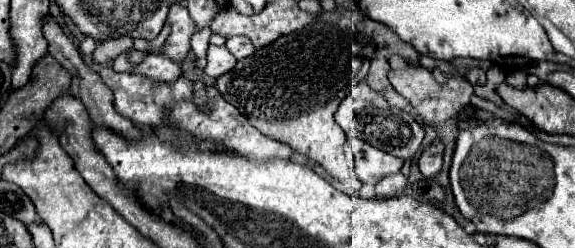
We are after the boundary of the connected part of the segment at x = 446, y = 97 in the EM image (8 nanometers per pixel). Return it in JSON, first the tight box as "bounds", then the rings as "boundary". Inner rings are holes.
{"bounds":[389,65,473,125],"boundary":[[[421,65],[403,69],[403,71],[389,71],[389,81],[399,95],[403,95],[411,101],[411,107],[415,107],[415,111],[417,111],[417,121],[421,121],[423,125],[443,123],[451,115],[459,113],[461,107],[469,105],[471,95],[473,95],[473,85],[465,77],[447,75],[445,83],[437,83],[433,77],[433,71],[425,69]]]}

